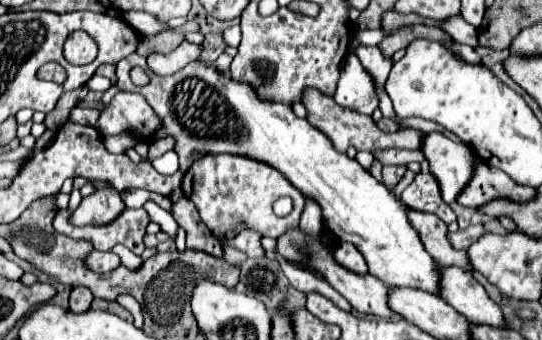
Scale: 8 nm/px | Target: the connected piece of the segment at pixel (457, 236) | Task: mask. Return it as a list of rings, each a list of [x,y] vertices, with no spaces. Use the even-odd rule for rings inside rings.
[[[470,225],[466,229],[458,229],[456,233],[448,233],[448,239],[450,243],[454,245],[454,249],[468,249],[478,237],[486,235],[488,231],[484,229],[484,225]]]

